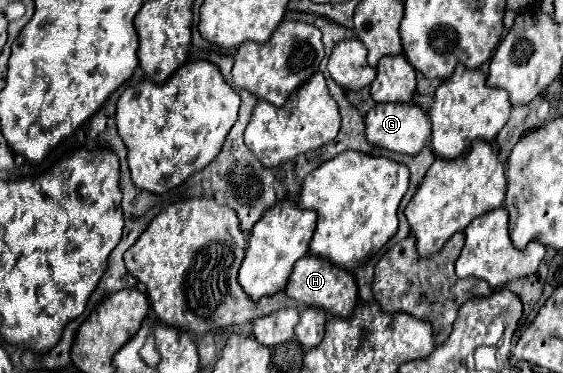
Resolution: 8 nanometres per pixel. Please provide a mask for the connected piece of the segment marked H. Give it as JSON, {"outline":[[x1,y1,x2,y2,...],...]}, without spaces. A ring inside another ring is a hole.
{"outline":[[307,255,295,263,285,293,303,305,313,305,313,307,325,309,327,313,337,315,337,317,349,317,351,309,357,303,355,277,349,271,333,265,331,261,327,261,323,257,315,257,315,255]]}

